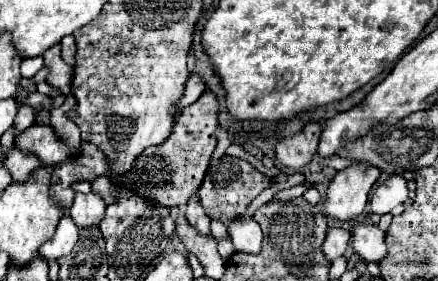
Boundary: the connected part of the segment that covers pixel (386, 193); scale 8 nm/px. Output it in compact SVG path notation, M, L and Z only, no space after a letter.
M392 175L374 191L370 199L370 211L384 215L384 213L390 213L396 205L404 203L406 199L408 199L406 179L400 175Z

